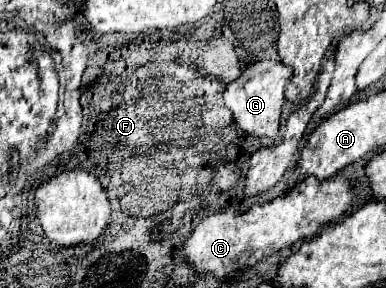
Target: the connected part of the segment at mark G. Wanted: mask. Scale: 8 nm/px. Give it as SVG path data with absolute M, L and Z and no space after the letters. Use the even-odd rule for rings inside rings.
M278 54L272 58L264 58L260 62L254 62L248 68L244 68L240 78L230 82L224 92L224 102L232 110L236 124L244 132L248 132L256 138L264 138L264 136L274 138L280 128L284 90L286 90L290 78L292 78L292 66L282 64Z

